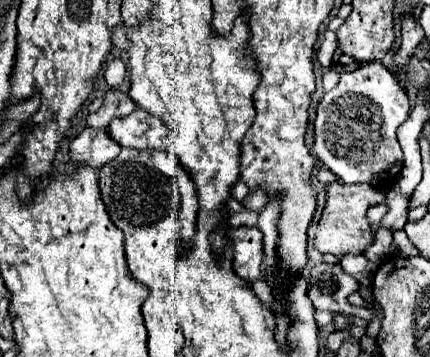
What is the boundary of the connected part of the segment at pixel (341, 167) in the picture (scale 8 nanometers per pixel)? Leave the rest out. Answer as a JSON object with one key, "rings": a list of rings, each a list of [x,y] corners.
{"rings":[[[369,62],[355,72],[341,74],[337,86],[323,96],[317,110],[313,154],[347,184],[367,182],[387,190],[403,168],[403,152],[395,130],[409,118],[411,110],[407,90],[395,74],[381,62]]]}

